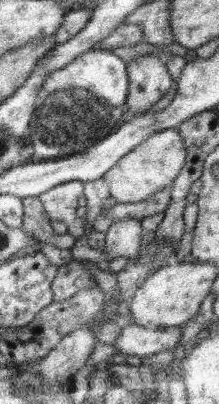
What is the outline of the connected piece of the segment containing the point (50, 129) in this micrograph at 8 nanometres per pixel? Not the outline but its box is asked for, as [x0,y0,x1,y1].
[30,49,129,161]

